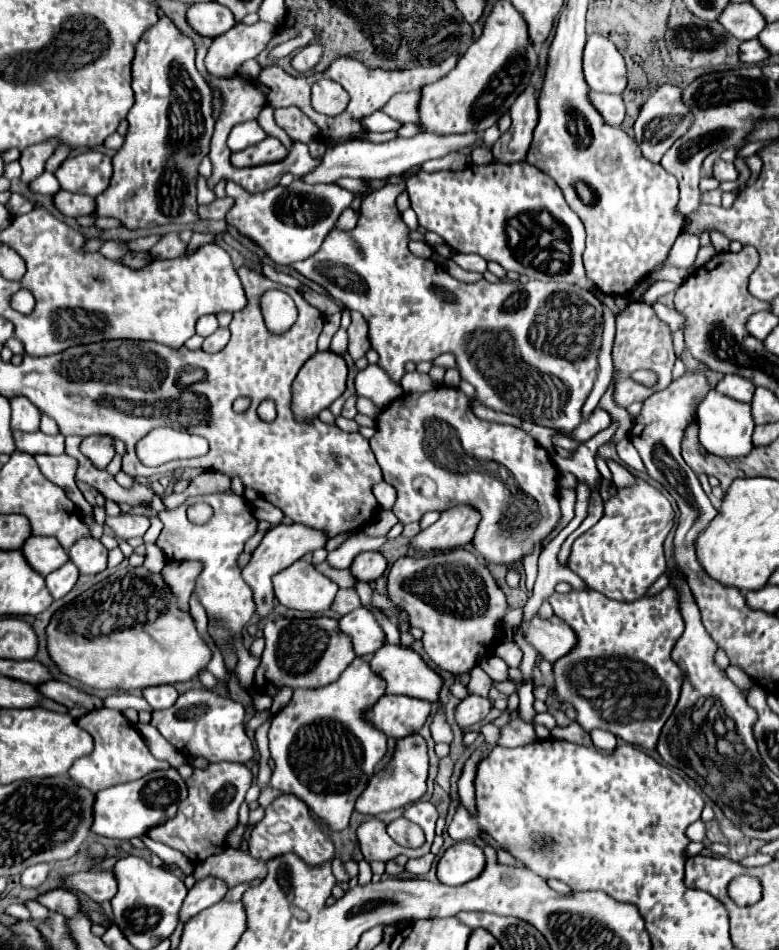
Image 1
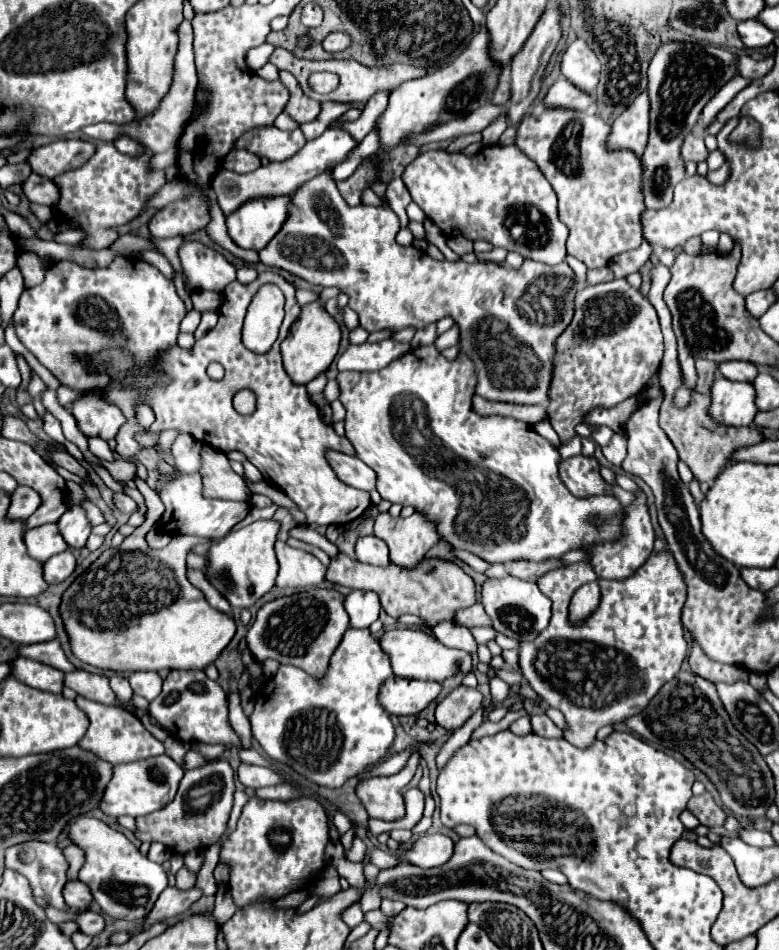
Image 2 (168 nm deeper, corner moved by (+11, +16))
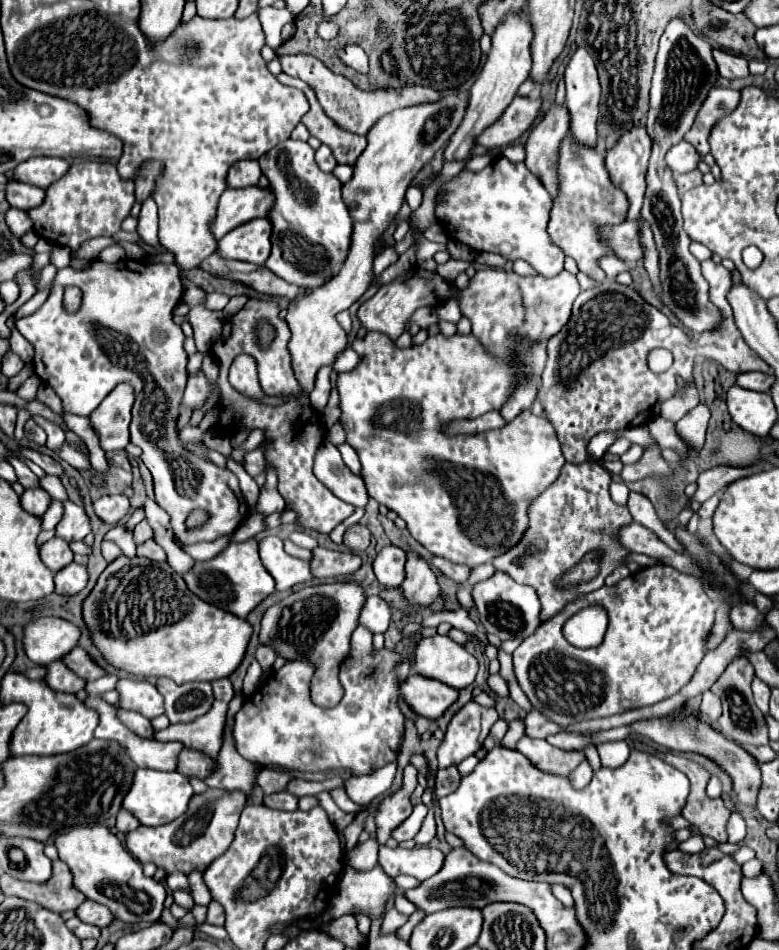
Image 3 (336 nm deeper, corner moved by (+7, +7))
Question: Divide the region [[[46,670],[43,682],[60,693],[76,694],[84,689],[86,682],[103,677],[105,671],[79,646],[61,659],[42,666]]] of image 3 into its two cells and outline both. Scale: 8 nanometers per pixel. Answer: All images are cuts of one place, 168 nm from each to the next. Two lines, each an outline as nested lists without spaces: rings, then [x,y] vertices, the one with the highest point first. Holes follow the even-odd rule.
[[[79,646],[72,649],[67,653],[67,656],[63,656],[59,659],[61,663],[64,663],[65,668],[70,669],[78,677],[84,679],[84,681],[94,681],[103,677],[105,671],[88,656],[88,653]]]
[[[60,660],[52,661],[52,664],[46,664],[42,668],[46,670],[43,682],[53,691],[76,694],[86,685],[87,681],[65,668],[64,663],[61,663]]]

